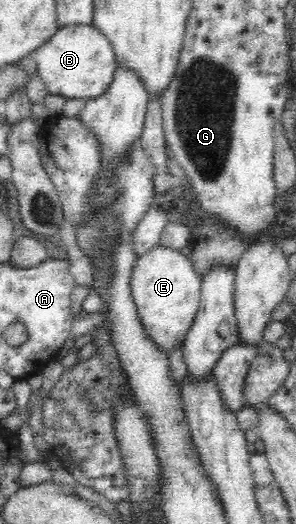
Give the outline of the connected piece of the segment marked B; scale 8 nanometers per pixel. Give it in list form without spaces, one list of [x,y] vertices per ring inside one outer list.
[[[68,25],[60,27],[34,52],[37,73],[47,92],[72,98],[96,98],[108,90],[118,67],[116,53],[102,31],[92,25]]]

